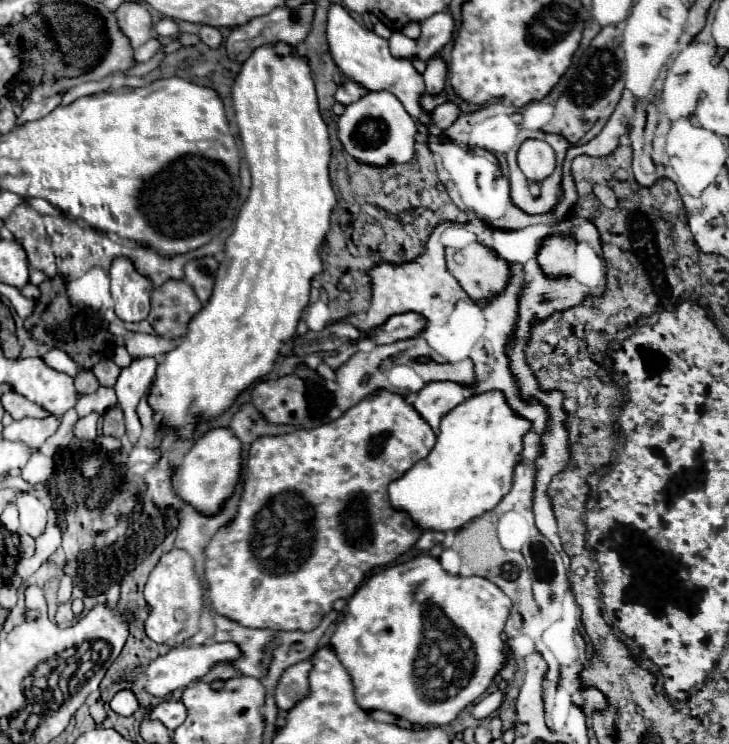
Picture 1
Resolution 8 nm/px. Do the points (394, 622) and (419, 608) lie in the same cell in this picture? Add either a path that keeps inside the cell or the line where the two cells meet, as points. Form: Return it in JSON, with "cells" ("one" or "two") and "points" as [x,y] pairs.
{"cells":"one","points":[[407,618]]}

